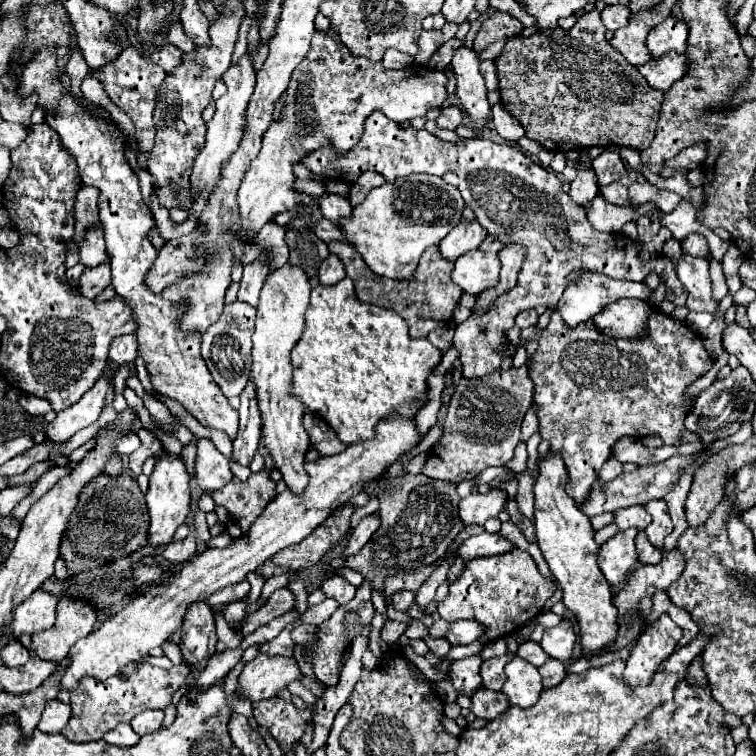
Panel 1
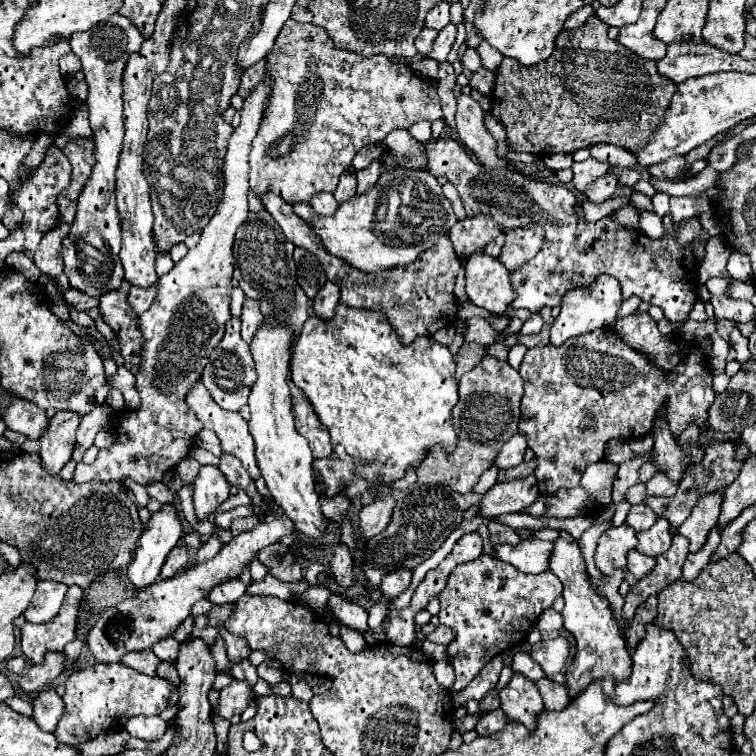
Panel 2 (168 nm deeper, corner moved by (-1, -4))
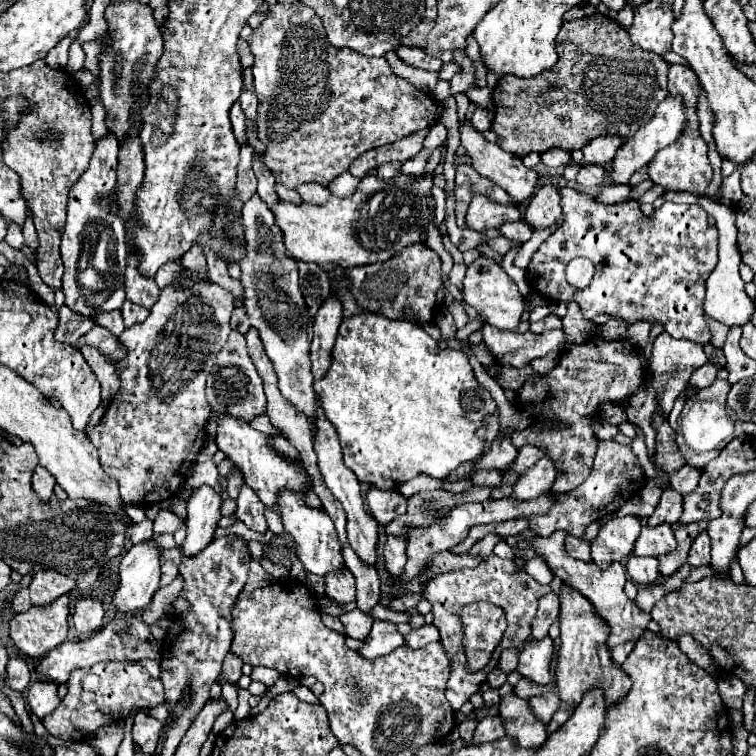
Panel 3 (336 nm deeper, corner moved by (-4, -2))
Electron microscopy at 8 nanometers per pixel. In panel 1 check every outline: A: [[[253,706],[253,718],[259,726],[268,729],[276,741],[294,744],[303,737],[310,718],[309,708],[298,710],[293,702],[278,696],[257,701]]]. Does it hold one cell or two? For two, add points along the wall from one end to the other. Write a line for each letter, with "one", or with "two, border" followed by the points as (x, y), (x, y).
A: one

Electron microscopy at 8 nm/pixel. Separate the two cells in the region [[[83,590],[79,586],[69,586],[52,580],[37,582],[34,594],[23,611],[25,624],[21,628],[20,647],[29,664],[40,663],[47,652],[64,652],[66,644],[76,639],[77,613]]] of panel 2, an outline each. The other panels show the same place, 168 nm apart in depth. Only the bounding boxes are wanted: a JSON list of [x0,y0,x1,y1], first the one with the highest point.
[[23,580,68,624],[20,586,83,664]]

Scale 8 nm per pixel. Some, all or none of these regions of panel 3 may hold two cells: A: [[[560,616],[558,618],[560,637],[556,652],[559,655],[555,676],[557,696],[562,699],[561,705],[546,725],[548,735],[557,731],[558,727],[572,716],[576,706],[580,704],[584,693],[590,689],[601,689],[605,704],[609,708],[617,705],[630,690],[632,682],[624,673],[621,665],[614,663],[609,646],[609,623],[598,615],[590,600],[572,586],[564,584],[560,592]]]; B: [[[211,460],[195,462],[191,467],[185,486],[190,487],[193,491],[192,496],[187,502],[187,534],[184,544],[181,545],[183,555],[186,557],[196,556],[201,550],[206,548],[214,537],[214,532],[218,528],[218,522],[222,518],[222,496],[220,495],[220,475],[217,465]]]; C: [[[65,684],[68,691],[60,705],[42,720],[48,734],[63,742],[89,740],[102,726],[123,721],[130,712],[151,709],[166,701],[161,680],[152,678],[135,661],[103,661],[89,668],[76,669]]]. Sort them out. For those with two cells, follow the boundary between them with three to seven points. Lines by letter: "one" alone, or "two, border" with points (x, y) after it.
A: one
B: two, border (192, 490), (207, 483), (219, 492)
C: one

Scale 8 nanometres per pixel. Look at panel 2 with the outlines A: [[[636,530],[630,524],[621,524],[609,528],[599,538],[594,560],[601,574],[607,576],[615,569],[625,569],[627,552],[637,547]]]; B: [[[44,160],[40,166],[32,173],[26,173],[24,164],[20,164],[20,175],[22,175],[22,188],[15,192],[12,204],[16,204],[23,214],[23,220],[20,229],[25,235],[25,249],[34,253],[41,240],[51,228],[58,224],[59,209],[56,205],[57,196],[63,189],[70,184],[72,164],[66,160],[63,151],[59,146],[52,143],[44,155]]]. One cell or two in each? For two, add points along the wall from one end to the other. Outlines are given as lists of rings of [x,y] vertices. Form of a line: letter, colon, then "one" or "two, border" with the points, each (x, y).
A: one
B: one

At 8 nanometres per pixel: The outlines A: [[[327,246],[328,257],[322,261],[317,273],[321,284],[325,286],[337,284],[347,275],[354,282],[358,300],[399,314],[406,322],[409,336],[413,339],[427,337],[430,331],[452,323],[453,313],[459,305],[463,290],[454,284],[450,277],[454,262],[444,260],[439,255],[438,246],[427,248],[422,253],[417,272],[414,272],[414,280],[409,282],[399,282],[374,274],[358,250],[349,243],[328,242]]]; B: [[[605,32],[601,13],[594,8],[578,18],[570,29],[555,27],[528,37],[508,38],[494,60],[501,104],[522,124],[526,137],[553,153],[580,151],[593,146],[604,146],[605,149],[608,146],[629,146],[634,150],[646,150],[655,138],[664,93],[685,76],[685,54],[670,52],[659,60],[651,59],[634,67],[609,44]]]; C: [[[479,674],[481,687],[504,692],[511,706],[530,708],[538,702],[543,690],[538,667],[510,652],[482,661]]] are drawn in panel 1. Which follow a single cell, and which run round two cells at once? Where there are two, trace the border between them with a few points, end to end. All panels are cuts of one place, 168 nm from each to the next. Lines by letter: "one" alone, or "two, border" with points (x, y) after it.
A: two, border (329, 253), (335, 253), (342, 260), (347, 274)
B: two, border (637, 67), (637, 71), (642, 76), (643, 81), (654, 90), (663, 93)
C: two, border (514, 656), (504, 666), (505, 679), (501, 685), (501, 690)

